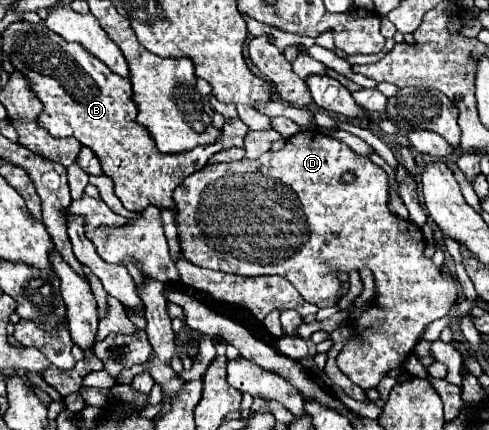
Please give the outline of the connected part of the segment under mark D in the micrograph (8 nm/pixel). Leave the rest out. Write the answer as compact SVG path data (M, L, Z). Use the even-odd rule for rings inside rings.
M300 131L294 137L290 137L286 141L286 145L280 151L268 151L258 159L240 159L240 161L230 161L230 163L214 163L214 165L206 165L204 169L192 173L190 177L184 179L184 183L174 191L174 199L176 199L176 223L178 223L178 237L180 237L180 249L182 255L186 255L188 261L192 261L194 265L206 267L206 269L216 269L216 271L226 271L226 273L238 273L244 277L258 277L258 275L280 275L286 277L296 289L298 293L308 301L314 303L316 307L332 307L340 301L340 289L344 287L342 283L338 283L338 271L346 271L350 273L352 269L362 269L368 267L374 275L374 299L372 303L366 307L366 311L362 311L362 315L354 321L350 321L350 329L352 335L348 337L344 349L340 351L340 355L336 357L336 363L340 367L340 371L344 375L350 377L352 383L356 383L362 389L370 389L376 387L380 383L380 379L390 371L390 369L398 369L406 363L408 355L412 353L412 349L416 347L416 343L422 339L422 333L426 329L426 325L430 325L432 321L444 317L450 311L450 305L456 301L458 297L458 285L452 277L444 275L440 271L440 267L436 267L432 263L432 259L424 257L424 235L420 233L420 227L414 225L412 221L402 221L398 219L390 209L388 209L388 201L390 201L390 181L388 181L388 173L372 163L368 157L356 155L348 145L344 145L342 141L336 141L320 131ZM344 171L354 171L356 173L356 181L350 185L344 185L340 181Z

